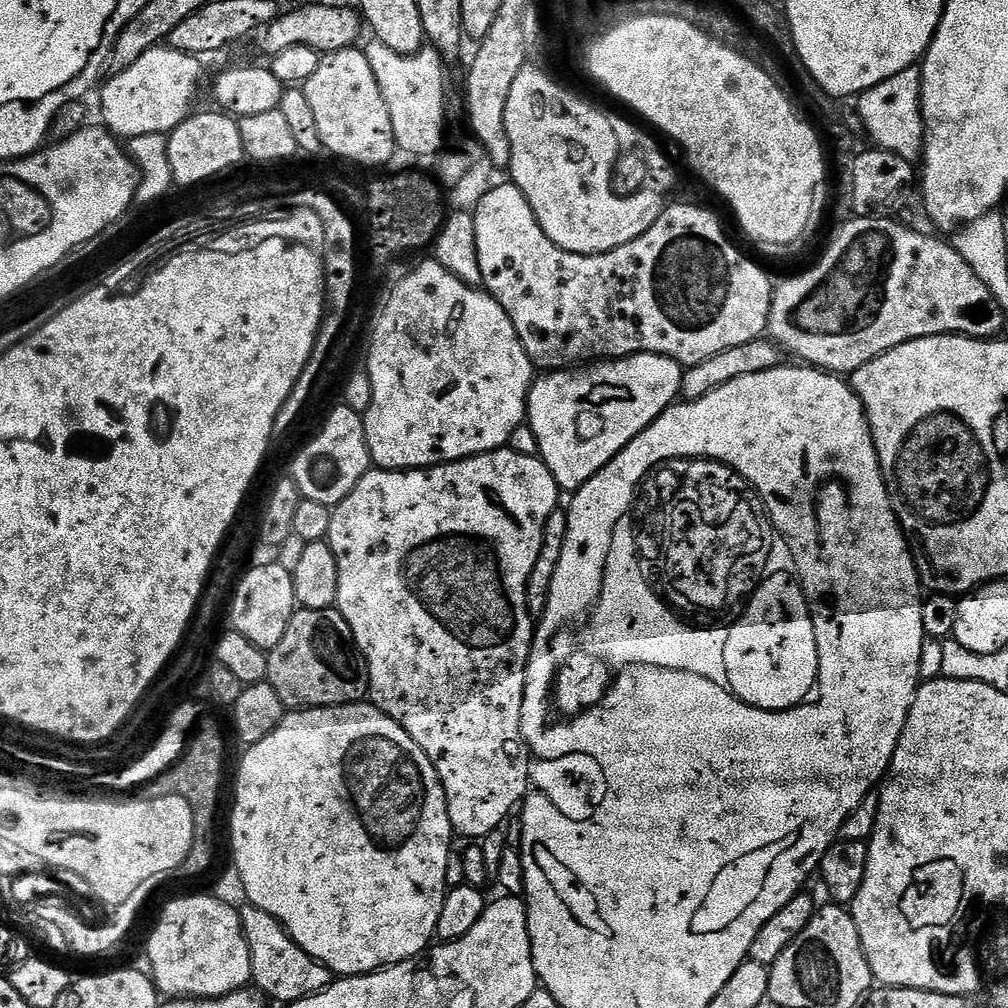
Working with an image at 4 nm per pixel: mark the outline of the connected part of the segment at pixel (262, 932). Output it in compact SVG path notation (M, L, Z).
M245 903L243 907L239 913L244 937L250 946L252 984L269 1001L281 1000L284 1006L290 1006L296 1000L312 996L333 983L334 974L331 970L299 948L293 942L292 935L273 916L266 914L266 910L258 910L250 903Z

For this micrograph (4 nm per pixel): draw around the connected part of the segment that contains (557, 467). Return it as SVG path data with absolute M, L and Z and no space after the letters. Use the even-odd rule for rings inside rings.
M639 352L633 356L621 356L603 362L592 362L587 367L576 366L571 370L552 370L541 376L544 377L541 380L539 377L528 390L526 422L534 430L534 438L538 438L538 455L550 470L550 474L554 474L556 485L561 490L568 490L568 488L569 490L575 490L582 487L594 473L601 472L642 429L648 428L664 411L672 407L674 401L680 396L680 383L684 377L684 368L678 361L671 360L669 356L659 356L656 352Z

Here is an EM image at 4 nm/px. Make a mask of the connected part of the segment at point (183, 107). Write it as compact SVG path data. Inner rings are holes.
M157 46L142 54L138 61L126 70L115 73L108 82L101 85L100 97L102 98L102 110L100 111L101 123L112 135L127 140L140 140L162 134L169 135L182 121L186 120L192 100L196 94L200 78L202 76L201 59L197 55L182 53L169 46Z

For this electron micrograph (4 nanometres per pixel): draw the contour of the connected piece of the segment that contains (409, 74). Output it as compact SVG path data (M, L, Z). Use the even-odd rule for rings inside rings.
M372 38L369 41L362 51L366 54L366 62L370 62L370 70L374 70L386 110L390 110L390 126L394 126L397 149L412 156L435 157L445 147L444 123L448 120L448 76L444 73L444 57L431 46L403 56L398 50L390 50L381 40Z

